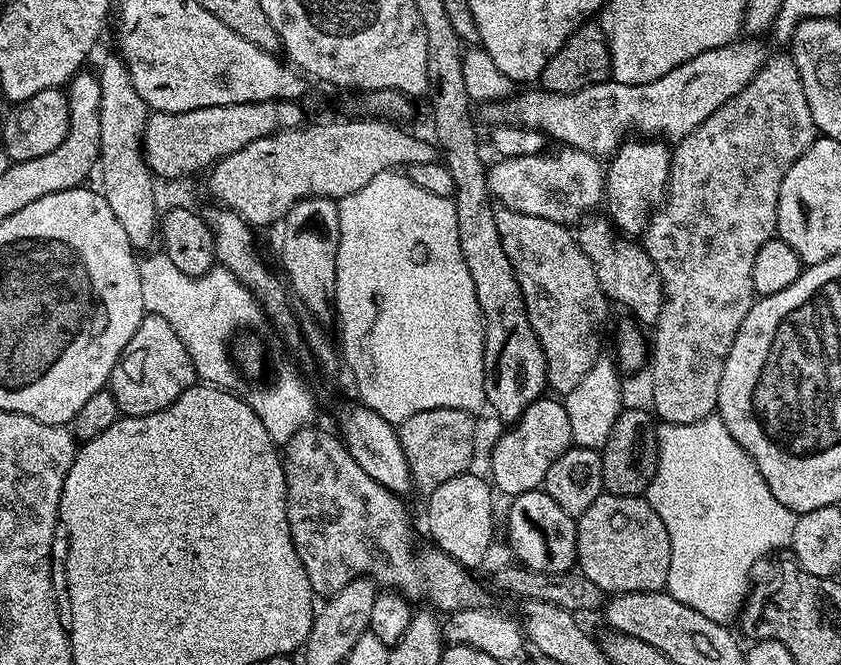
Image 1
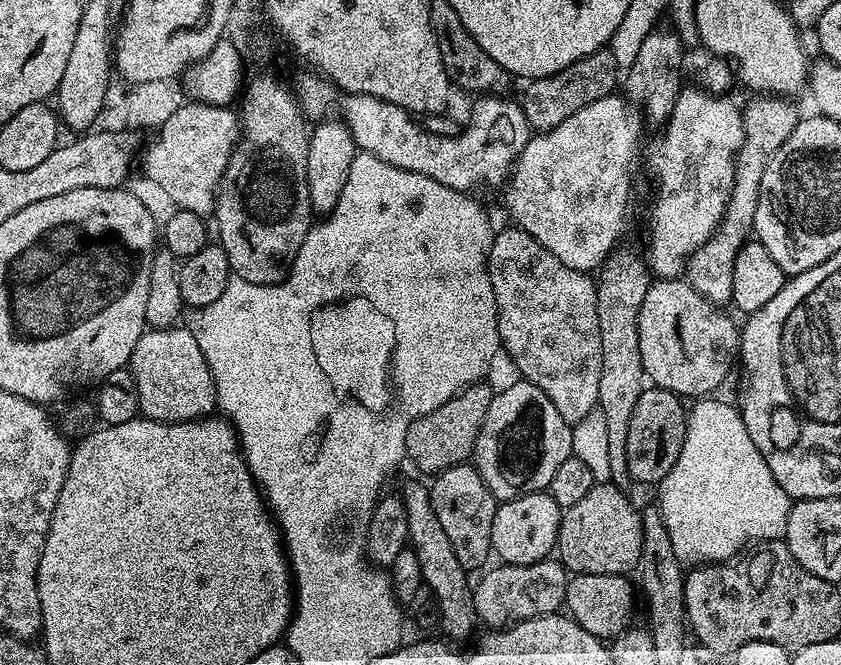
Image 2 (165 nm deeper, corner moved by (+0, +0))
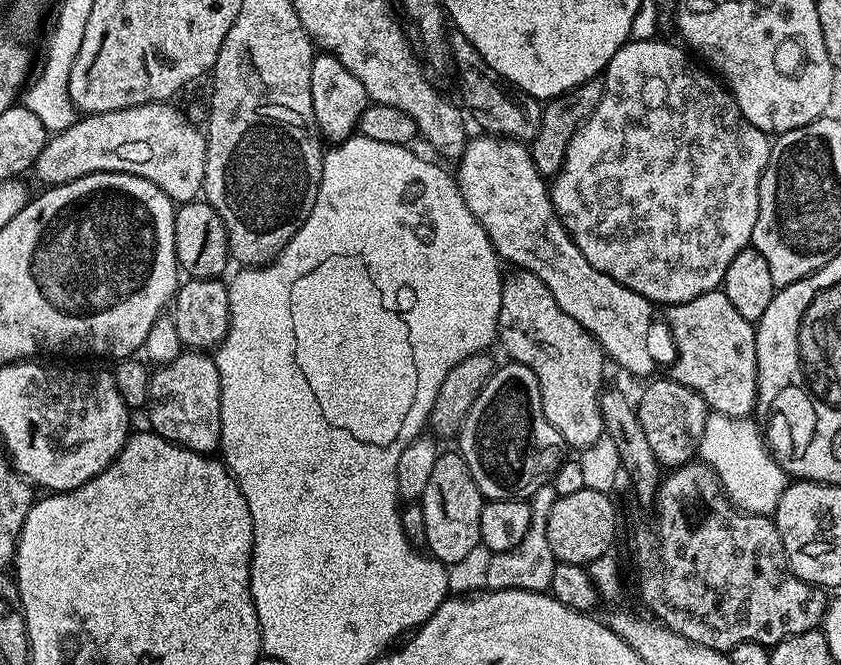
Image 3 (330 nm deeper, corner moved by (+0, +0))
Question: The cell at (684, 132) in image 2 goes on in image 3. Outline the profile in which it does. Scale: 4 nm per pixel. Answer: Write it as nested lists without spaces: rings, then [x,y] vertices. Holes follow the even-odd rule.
[[[629,39],[627,44],[616,51],[614,58],[610,58],[607,68],[602,73],[604,81],[602,98],[592,111],[592,115],[580,125],[574,138],[570,138],[570,144],[566,146],[564,164],[560,167],[560,173],[551,181],[550,191],[552,205],[560,215],[564,229],[570,234],[570,238],[574,238],[574,246],[582,250],[586,262],[590,262],[594,270],[602,270],[602,274],[642,294],[647,300],[651,300],[653,305],[671,306],[690,302],[690,298],[698,298],[707,292],[717,291],[724,283],[724,275],[730,262],[734,262],[734,254],[751,245],[754,222],[758,222],[760,175],[768,165],[772,153],[772,140],[769,133],[758,130],[754,122],[744,117],[731,92],[711,71],[701,67],[679,43],[667,44],[660,39]]]

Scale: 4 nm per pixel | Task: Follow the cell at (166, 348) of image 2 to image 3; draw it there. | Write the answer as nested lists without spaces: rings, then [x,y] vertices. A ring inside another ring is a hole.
[[[185,350],[174,362],[159,365],[152,372],[147,412],[151,431],[162,438],[195,452],[215,453],[220,448],[220,379],[215,359],[204,350]]]

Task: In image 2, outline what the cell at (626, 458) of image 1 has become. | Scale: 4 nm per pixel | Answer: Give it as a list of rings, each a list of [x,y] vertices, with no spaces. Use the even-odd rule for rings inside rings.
[[[645,387],[634,406],[626,439],[626,463],[636,484],[656,486],[670,474],[682,450],[687,421],[686,404],[681,397],[665,388]]]

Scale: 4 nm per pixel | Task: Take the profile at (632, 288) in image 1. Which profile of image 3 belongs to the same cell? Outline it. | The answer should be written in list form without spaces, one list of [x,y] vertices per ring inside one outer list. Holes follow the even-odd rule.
[[[723,290],[671,305],[667,312],[666,323],[676,343],[676,361],[670,365],[670,376],[700,394],[712,412],[751,417],[755,411],[758,382],[753,321],[742,318],[742,314],[734,310]]]

